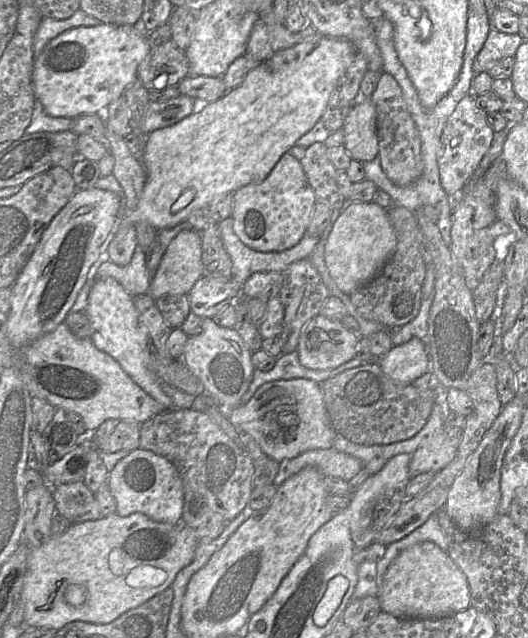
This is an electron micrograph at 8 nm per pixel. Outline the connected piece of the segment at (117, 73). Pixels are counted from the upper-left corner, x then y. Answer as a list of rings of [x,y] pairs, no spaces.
[[[101,23],[96,26],[80,26],[69,29],[50,40],[34,60],[32,82],[35,100],[40,101],[46,113],[52,117],[75,119],[82,115],[95,114],[100,109],[106,109],[113,100],[123,95],[126,88],[138,78],[138,67],[150,50],[151,46],[147,41],[146,33],[138,25],[111,25]]]

